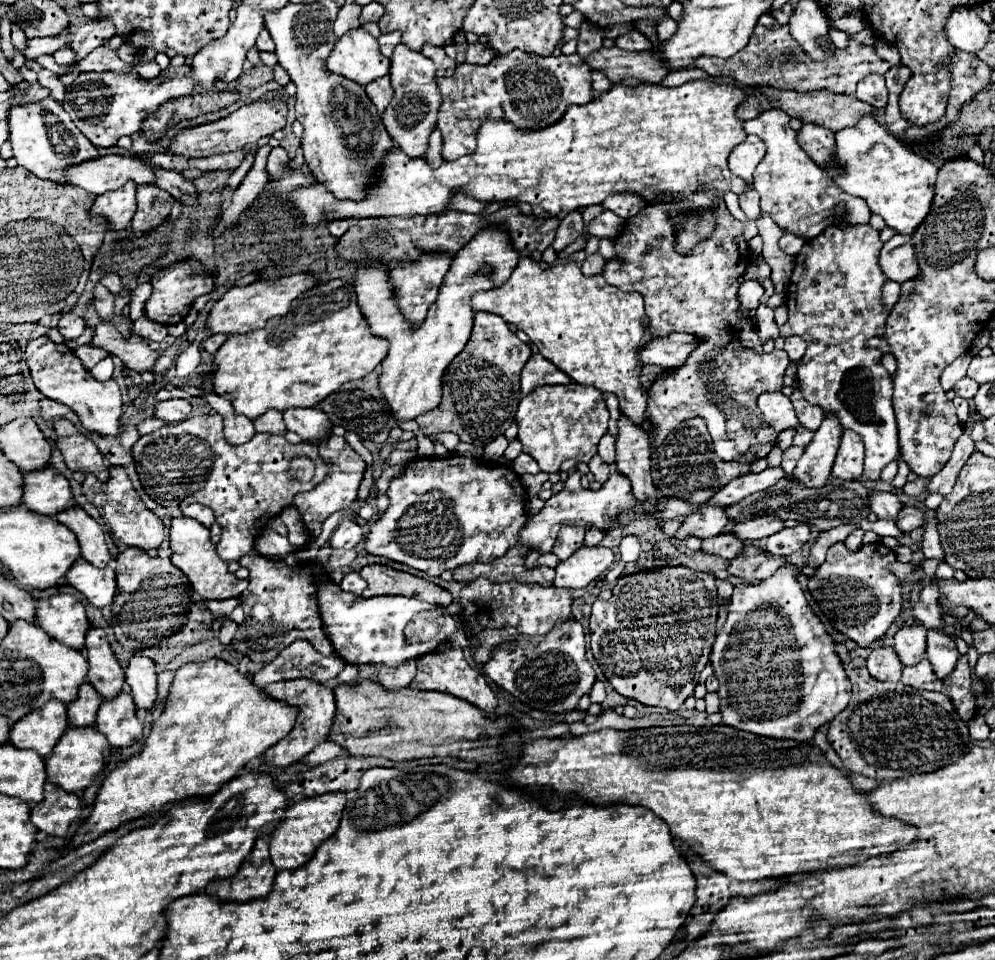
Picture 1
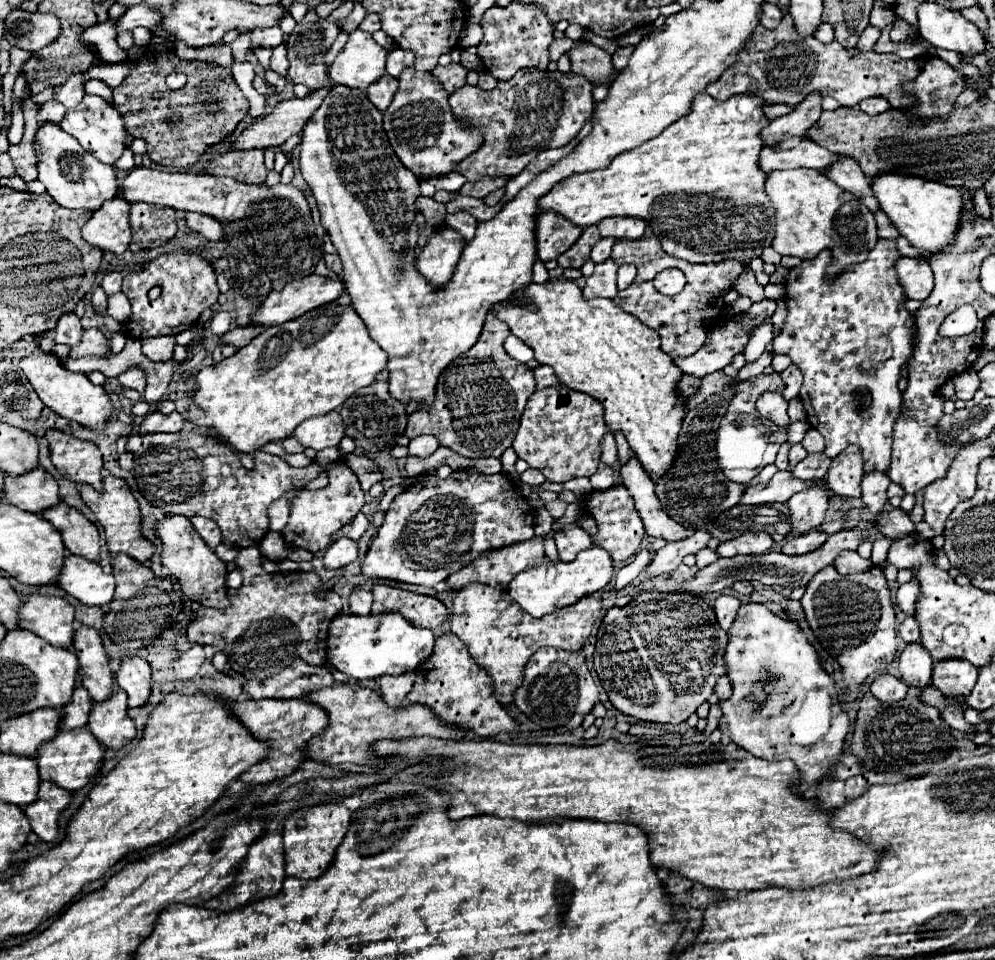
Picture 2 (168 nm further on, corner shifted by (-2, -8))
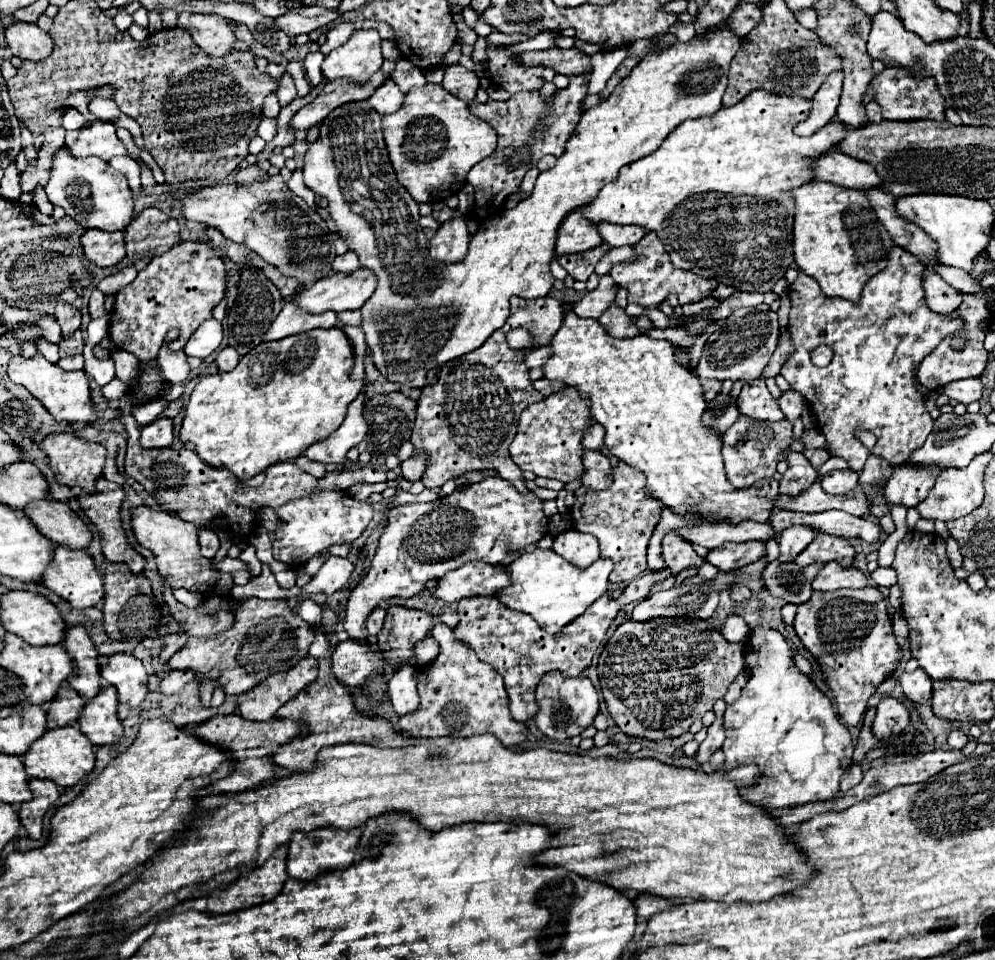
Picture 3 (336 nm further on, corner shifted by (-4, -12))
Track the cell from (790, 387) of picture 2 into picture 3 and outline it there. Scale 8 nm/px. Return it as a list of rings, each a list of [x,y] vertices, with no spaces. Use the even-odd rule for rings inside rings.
[[[787,390],[779,398],[779,406],[781,406],[783,414],[787,416],[787,420],[793,422],[795,418],[801,416],[801,412],[805,408],[805,398],[799,392],[795,392],[795,390]]]

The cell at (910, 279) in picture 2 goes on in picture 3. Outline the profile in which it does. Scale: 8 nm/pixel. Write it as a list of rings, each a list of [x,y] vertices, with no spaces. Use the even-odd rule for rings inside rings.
[[[927,272],[923,278],[925,302],[937,314],[951,314],[953,308],[961,304],[961,296],[955,288],[951,288],[939,274]]]

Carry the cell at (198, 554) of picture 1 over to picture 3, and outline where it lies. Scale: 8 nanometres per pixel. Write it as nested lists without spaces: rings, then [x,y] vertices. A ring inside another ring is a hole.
[[[139,506],[133,510],[133,532],[137,536],[137,542],[155,554],[157,570],[171,588],[185,588],[189,592],[201,594],[203,598],[213,594],[223,572],[213,568],[213,562],[209,558],[201,556],[195,524],[189,524],[159,508]]]

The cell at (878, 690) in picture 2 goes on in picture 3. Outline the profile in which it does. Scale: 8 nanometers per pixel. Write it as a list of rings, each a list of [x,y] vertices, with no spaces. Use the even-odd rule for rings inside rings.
[[[883,696],[877,704],[877,718],[873,722],[873,734],[885,740],[895,732],[905,730],[907,724],[909,724],[909,710],[905,708],[905,704],[893,696]]]

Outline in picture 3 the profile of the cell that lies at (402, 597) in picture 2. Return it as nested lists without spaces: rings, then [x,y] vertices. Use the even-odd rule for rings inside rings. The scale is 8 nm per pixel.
[[[389,606],[383,628],[377,636],[377,644],[385,644],[385,652],[389,652],[389,664],[393,668],[413,664],[413,660],[409,660],[409,644],[423,640],[435,622],[437,616],[425,610]]]

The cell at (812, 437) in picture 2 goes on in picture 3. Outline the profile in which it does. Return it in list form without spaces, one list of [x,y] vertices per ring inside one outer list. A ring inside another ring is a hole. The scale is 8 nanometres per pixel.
[[[815,448],[815,450],[805,450],[803,452],[805,456],[807,456],[807,460],[813,464],[813,468],[817,468],[817,466],[821,466],[825,460],[829,460],[829,452],[827,450],[823,450],[823,448]]]

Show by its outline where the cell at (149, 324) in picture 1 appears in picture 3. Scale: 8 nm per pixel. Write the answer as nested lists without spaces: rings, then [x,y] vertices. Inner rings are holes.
[[[165,346],[157,354],[157,368],[159,368],[161,376],[167,382],[171,382],[171,384],[181,384],[189,376],[189,372],[191,372],[191,368],[189,368],[189,364],[185,360],[185,352],[183,350],[171,352]]]

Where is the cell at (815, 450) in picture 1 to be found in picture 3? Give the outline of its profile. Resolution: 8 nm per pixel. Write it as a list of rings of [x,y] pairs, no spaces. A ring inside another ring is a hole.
[[[793,524],[785,528],[779,536],[779,546],[781,546],[781,560],[795,560],[795,556],[807,548],[807,544],[817,536],[819,530],[805,526],[805,524]]]

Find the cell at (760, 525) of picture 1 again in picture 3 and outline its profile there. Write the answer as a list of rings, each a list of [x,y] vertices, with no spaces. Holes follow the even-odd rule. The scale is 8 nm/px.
[[[749,540],[749,542],[739,542],[739,544],[729,542],[719,548],[713,548],[707,554],[707,562],[727,572],[727,570],[743,568],[763,556],[765,556],[765,542],[761,540]]]

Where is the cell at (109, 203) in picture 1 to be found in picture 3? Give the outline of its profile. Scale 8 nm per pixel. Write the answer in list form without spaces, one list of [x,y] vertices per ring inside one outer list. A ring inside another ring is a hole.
[[[91,228],[81,236],[81,246],[89,262],[97,266],[115,266],[125,258],[125,232],[105,232]]]

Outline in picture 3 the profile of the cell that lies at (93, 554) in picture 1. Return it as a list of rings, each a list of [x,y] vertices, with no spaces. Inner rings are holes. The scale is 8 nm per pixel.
[[[45,498],[37,504],[29,504],[23,512],[31,518],[37,530],[55,544],[71,550],[87,550],[93,540],[89,526],[65,502]]]

